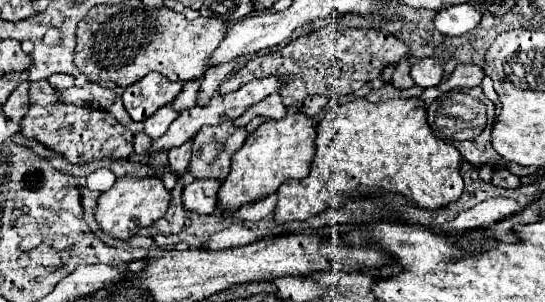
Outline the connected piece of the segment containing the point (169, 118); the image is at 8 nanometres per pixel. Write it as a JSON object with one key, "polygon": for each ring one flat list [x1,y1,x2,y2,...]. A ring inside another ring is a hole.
{"polygon":[[163,106,159,108,159,112,155,112,153,116,149,116,145,120,145,132,151,136,151,138,159,138,167,132,167,128,171,126,171,122,175,120,175,116,179,116,171,106]]}

